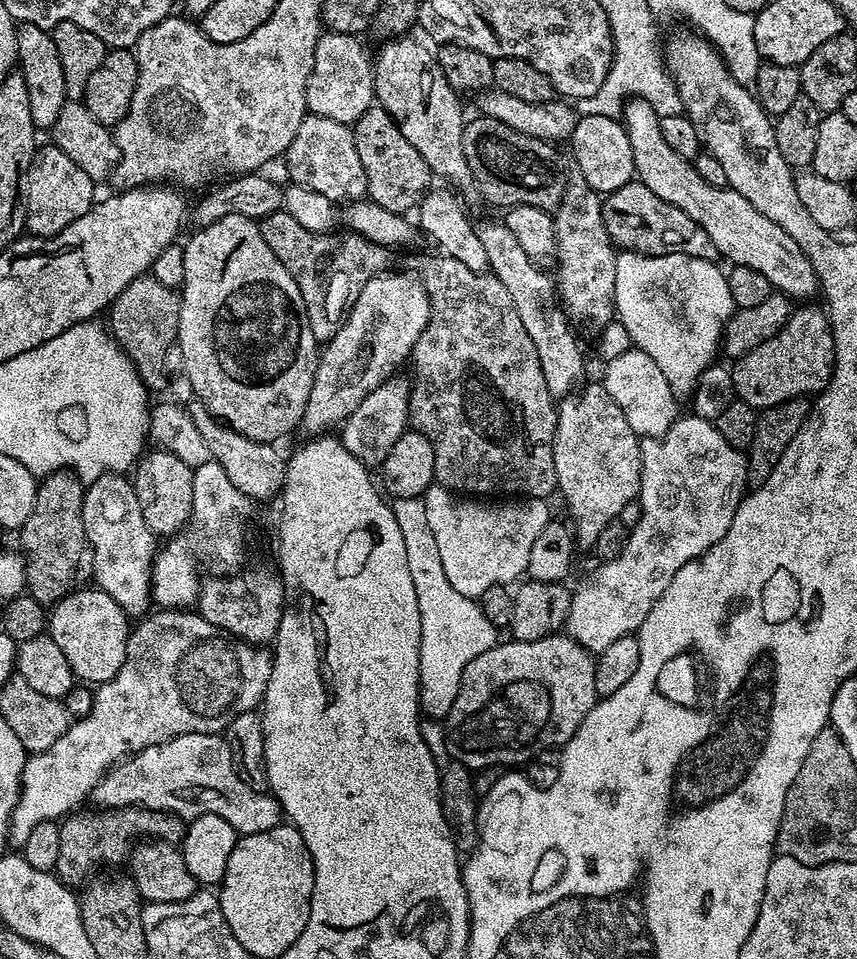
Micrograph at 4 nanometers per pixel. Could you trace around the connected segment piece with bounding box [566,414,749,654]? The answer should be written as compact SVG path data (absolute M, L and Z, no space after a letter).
M693 414L677 418L664 436L643 437L640 441L640 457L642 474L638 499L641 518L627 533L628 541L617 554L616 560L606 561L589 584L572 592L567 635L593 654L604 652L610 642L618 642L618 638L633 635L639 630L654 602L662 598L662 590L670 586L670 578L674 578L674 574L678 574L678 570L682 570L682 566L691 560L700 559L706 550L710 550L710 546L724 537L726 530L730 530L730 522L734 522L736 507L746 495L744 484L749 483L745 453L739 448L732 448L730 442L718 434L713 421Z

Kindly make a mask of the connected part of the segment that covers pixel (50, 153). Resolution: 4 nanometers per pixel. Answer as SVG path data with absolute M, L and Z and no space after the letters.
M55 146L47 147L37 151L22 184L22 224L33 236L53 236L66 230L70 222L78 222L82 214L92 209L98 196L97 185L78 162L72 161Z

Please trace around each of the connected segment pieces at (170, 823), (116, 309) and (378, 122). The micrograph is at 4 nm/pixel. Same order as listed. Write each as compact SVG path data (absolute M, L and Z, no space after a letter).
M131 806L106 808L93 813L80 811L84 810L73 811L59 821L62 842L54 871L60 881L69 886L83 885L93 875L91 872L95 870L96 864L120 864L123 860L125 863L131 857L134 845L145 838L179 845L188 829L186 821L173 812L155 812L149 808Z
M151 274L134 278L122 294L110 306L112 324L110 331L120 344L122 351L136 368L136 373L144 379L149 393L156 394L168 384L168 351L173 351L178 334L178 314L180 297L177 289L167 288Z
M373 106L358 118L352 128L354 146L358 146L358 159L362 162L362 170L366 170L368 183L367 199L373 200L384 210L408 214L424 199L424 193L433 187L434 177L430 166L426 166L426 158L406 142L406 134L402 134L400 126L386 109Z

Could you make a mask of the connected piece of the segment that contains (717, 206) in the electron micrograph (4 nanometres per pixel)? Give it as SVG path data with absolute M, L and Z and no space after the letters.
M629 99L622 109L622 123L630 138L630 150L634 150L634 166L640 183L650 186L662 202L670 202L670 206L678 206L682 214L690 214L690 218L706 230L717 253L729 260L729 265L758 270L777 293L793 301L808 302L812 295L817 295L816 271L810 266L810 258L802 254L802 246L798 246L778 222L770 222L770 218L758 214L742 194L730 187L710 186L710 182L698 174L693 161L682 158L682 154L674 154L666 138L662 138L660 116L650 101Z

